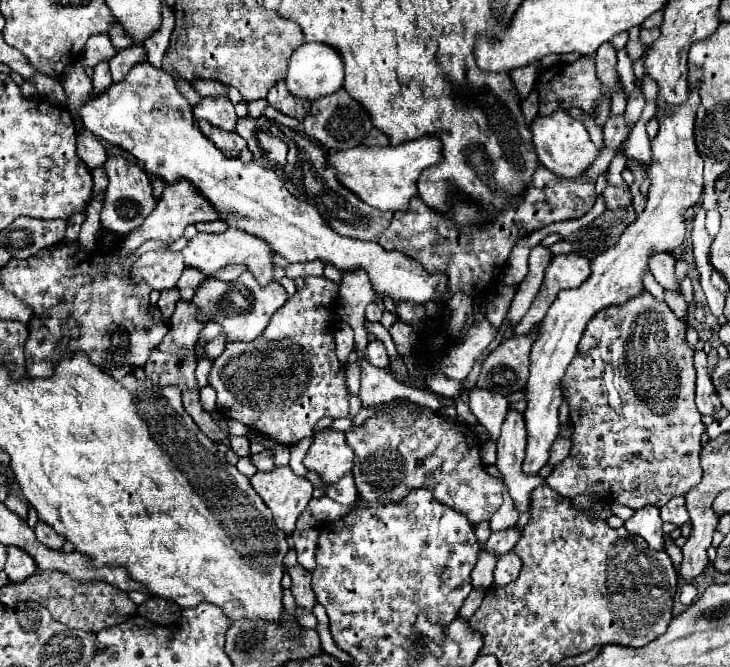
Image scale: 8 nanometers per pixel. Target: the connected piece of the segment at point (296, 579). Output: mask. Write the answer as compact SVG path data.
M291 566L287 568L287 574L291 576L293 580L293 586L291 586L291 592L295 596L295 602L301 606L301 608L307 608L311 610L313 604L315 604L315 594L311 590L311 574L303 568L303 566Z

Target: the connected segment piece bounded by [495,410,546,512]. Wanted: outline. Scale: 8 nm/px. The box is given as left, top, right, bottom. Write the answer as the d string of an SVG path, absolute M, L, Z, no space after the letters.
M511 412L505 418L501 436L497 440L497 462L501 478L509 490L509 496L519 512L527 512L531 504L531 492L545 484L545 478L523 472L527 430L521 412Z

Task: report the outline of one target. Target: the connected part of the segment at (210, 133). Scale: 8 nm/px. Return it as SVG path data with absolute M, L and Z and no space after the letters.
M199 120L199 128L221 150L243 150L245 148L245 140L237 132L225 132L225 130L209 124L207 120Z

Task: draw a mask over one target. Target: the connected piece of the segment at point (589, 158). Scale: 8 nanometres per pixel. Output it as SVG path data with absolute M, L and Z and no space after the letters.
M555 112L553 116L537 116L535 122L531 124L531 132L533 132L535 152L541 164L561 178L569 180L569 178L583 176L585 170L597 158L599 148L595 148L595 144L591 142L585 126L579 120L571 118L567 112Z

